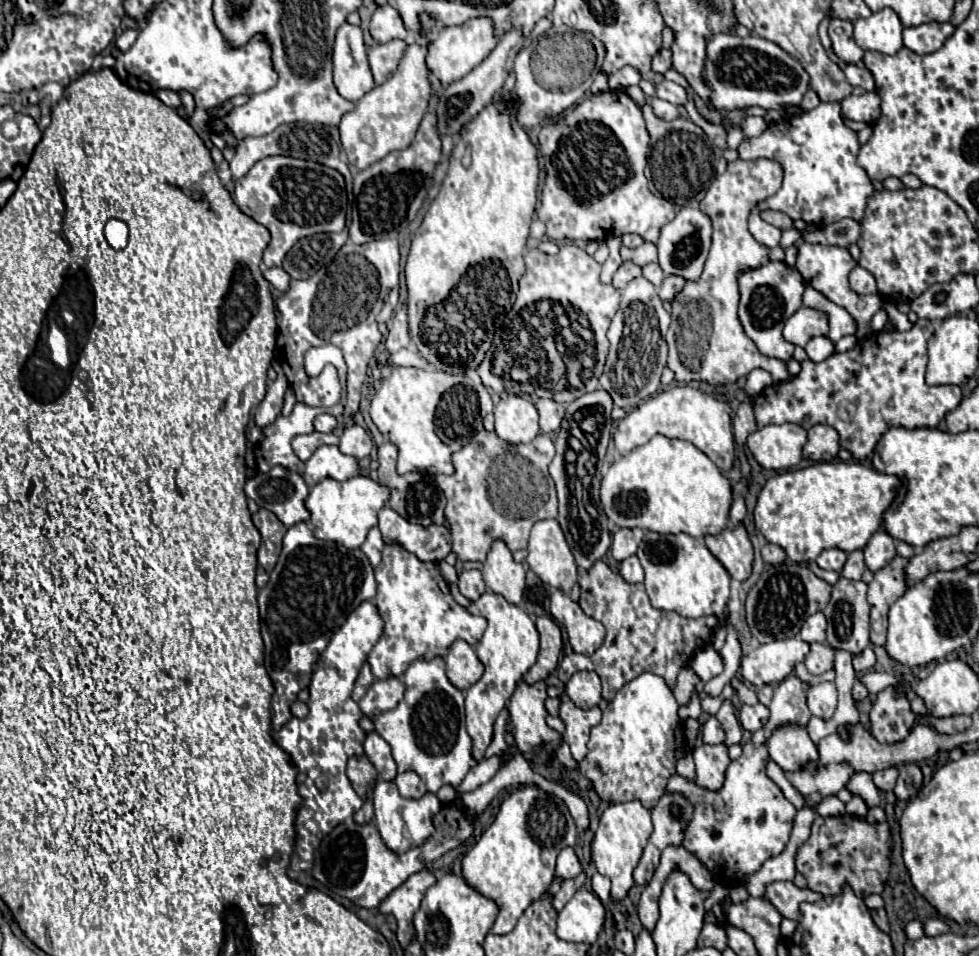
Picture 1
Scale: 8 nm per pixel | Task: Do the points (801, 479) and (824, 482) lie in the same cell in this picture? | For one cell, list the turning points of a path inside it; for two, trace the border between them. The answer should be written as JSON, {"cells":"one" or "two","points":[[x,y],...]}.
{"cells":"one","points":[[813,473]]}

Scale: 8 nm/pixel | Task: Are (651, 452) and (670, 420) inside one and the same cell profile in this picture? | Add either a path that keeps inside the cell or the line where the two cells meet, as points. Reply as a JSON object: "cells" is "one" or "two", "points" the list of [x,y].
{"cells":"two","points":[[618,456],[627,455],[636,447],[641,447],[648,443],[654,435],[660,434],[668,437],[668,439],[689,441],[711,460]]}

